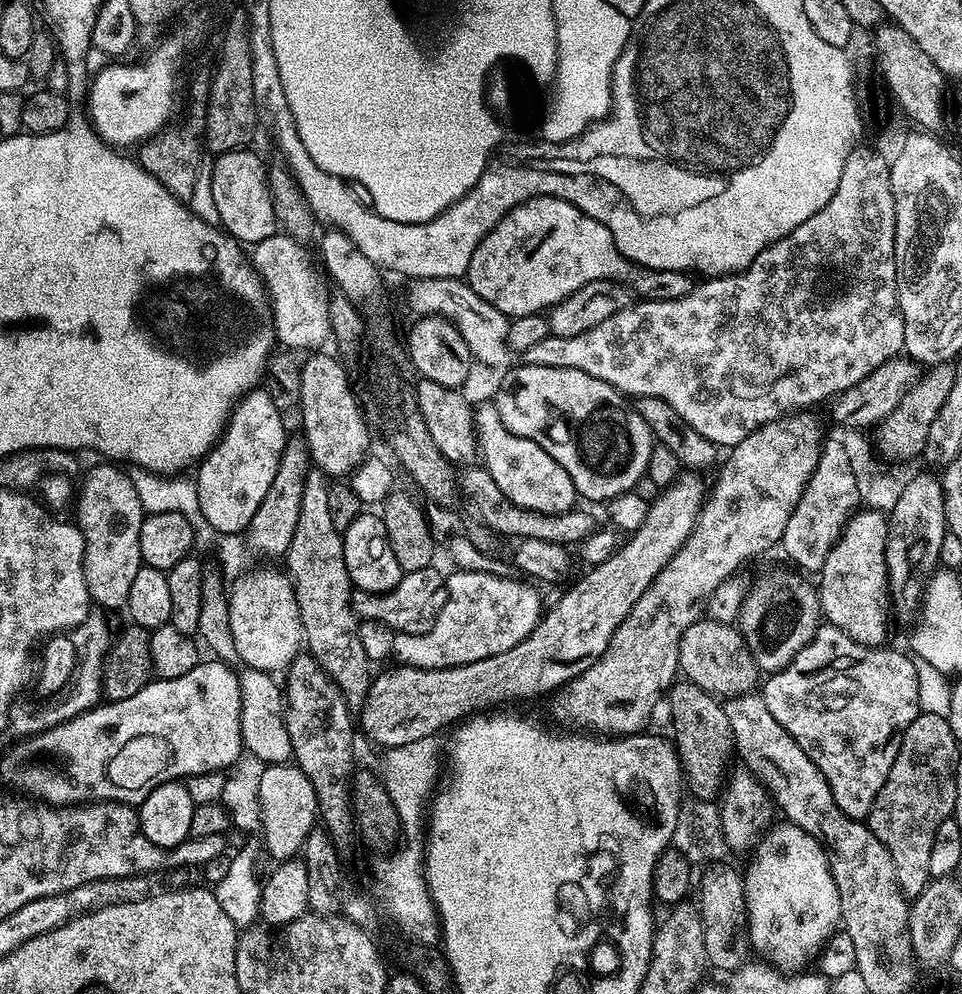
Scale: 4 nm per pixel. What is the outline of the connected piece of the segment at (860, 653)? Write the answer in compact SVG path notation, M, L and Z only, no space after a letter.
M821 623L811 642L800 650L782 671L771 673L765 679L768 681L765 682L764 692L762 692L762 699L766 702L767 709L778 720L779 725L789 731L791 738L798 742L811 762L814 762L814 765L818 766L818 770L825 775L837 806L852 820L863 821L867 817L869 810L874 806L874 798L882 790L882 786L890 774L890 766L894 766L894 758L898 758L898 750L902 746L905 730L910 726L910 722L914 722L914 718L921 713L918 702L918 674L914 674L914 659L911 655L903 656L902 653L895 652L894 649L888 647L868 648L864 644L854 642L854 638L850 638L845 632L835 628L833 624Z

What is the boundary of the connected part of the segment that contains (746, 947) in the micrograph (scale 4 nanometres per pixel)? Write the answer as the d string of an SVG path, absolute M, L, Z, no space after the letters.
M712 864L698 876L698 907L704 923L706 958L713 969L731 974L749 963L750 941L748 939L748 907L744 897L744 877L741 869L728 864Z

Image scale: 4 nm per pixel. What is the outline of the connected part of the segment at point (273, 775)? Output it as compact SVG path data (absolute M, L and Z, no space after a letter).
M293 763L267 765L262 778L260 778L259 788L256 791L256 800L261 814L261 829L267 850L275 857L275 861L293 859L303 849L305 838L308 836L309 831L315 827L318 820L319 808L313 783Z

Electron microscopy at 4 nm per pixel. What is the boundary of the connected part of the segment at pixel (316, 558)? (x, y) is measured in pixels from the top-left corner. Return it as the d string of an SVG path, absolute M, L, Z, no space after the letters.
M313 470L306 478L306 490L302 494L302 511L298 514L298 526L294 526L294 538L286 553L288 567L286 572L291 577L295 588L298 610L301 614L301 626L304 627L303 643L307 655L313 656L322 666L322 670L332 679L336 689L344 695L349 709L360 710L364 699L368 697L368 687L372 685L374 672L371 672L370 662L366 658L366 650L362 650L362 638L358 638L360 629L356 611L352 608L352 579L346 570L346 554L344 553L344 538L342 533L334 530L334 522L330 522L330 509L326 499L329 481L323 472Z

